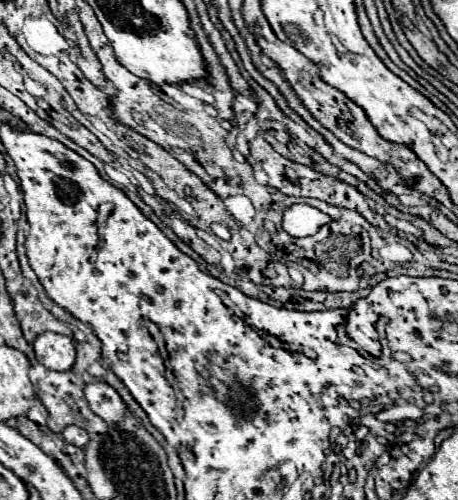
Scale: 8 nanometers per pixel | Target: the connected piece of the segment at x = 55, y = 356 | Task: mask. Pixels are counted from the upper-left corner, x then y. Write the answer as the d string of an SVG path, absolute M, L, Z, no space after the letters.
M41 333L33 343L37 361L51 371L67 371L75 363L75 343L67 335Z

